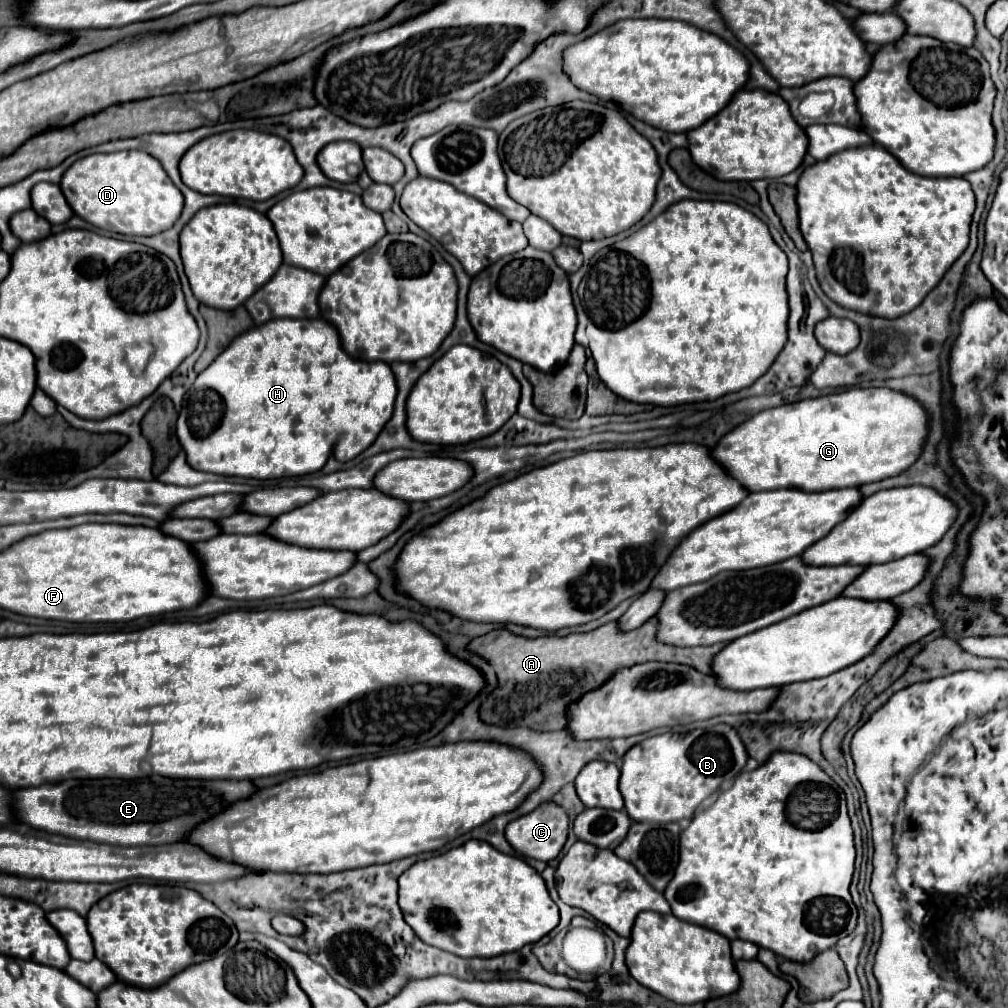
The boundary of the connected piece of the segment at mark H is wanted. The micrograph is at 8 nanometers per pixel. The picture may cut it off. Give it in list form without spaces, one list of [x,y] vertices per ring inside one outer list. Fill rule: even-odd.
[[[277,318],[269,320],[261,326],[253,326],[251,330],[237,336],[229,348],[225,348],[193,382],[193,386],[187,390],[183,398],[183,408],[179,412],[177,420],[177,438],[187,454],[187,464],[195,470],[213,472],[221,476],[241,476],[241,478],[255,478],[255,480],[267,480],[267,478],[283,478],[283,476],[303,476],[317,472],[325,466],[325,462],[333,456],[339,462],[353,460],[359,456],[365,448],[371,446],[375,436],[383,430],[383,424],[391,418],[393,406],[397,396],[397,384],[391,368],[385,362],[361,362],[347,356],[341,348],[339,334],[327,320],[315,318],[315,320],[293,320],[293,318]]]

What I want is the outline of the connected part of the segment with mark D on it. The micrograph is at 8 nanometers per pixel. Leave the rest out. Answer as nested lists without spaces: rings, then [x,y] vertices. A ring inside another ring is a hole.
[[[143,150],[89,154],[63,174],[59,186],[77,216],[115,234],[159,234],[171,228],[183,210],[181,192],[175,188],[161,162]]]

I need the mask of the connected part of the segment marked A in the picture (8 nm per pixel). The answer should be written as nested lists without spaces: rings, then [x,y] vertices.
[[[647,620],[643,626],[631,632],[617,632],[613,622],[599,626],[587,634],[571,634],[565,638],[519,638],[507,630],[493,630],[489,634],[473,638],[467,648],[485,658],[497,670],[499,686],[487,694],[481,702],[479,718],[485,724],[501,728],[535,728],[537,732],[563,730],[567,724],[565,708],[581,698],[593,686],[603,684],[617,668],[633,666],[639,662],[661,660],[687,664],[703,674],[711,674],[713,656],[725,646],[697,646],[697,648],[675,648],[655,640],[657,620]]]

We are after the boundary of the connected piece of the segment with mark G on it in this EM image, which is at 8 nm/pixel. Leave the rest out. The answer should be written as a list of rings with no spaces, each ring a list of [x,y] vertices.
[[[853,388],[853,390],[839,392],[839,394],[821,396],[821,398],[815,398],[815,400],[799,400],[799,402],[785,404],[785,406],[779,406],[779,408],[763,410],[761,414],[755,414],[747,422],[739,424],[731,432],[727,432],[717,442],[717,446],[713,446],[711,458],[715,462],[721,462],[723,468],[727,468],[727,474],[735,482],[743,484],[749,492],[757,492],[757,490],[777,490],[777,488],[799,488],[799,490],[809,490],[809,492],[833,490],[833,488],[859,488],[861,484],[877,482],[877,480],[895,476],[895,474],[903,472],[907,466],[911,466],[915,462],[915,458],[919,456],[919,452],[921,452],[921,444],[923,444],[925,436],[927,436],[927,412],[925,412],[925,408],[917,400],[913,400],[911,396],[905,396],[901,392],[889,390],[889,388]]]

